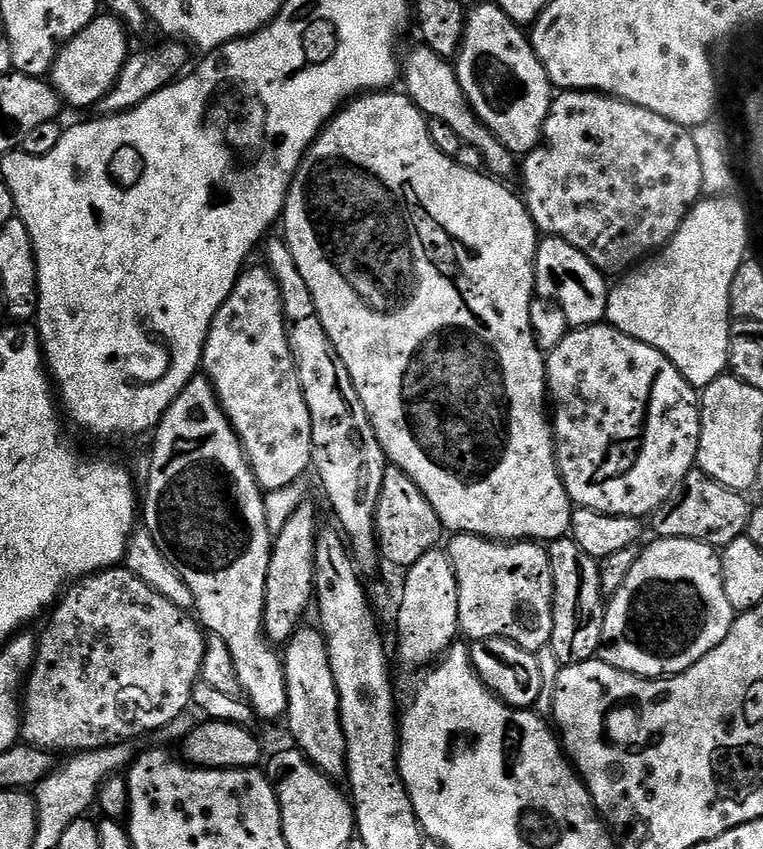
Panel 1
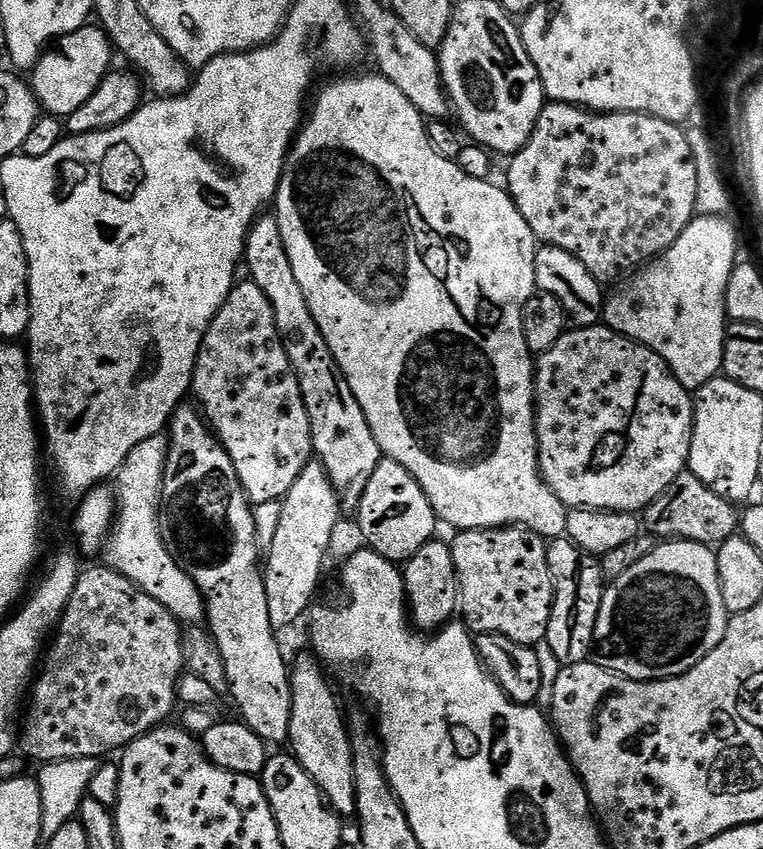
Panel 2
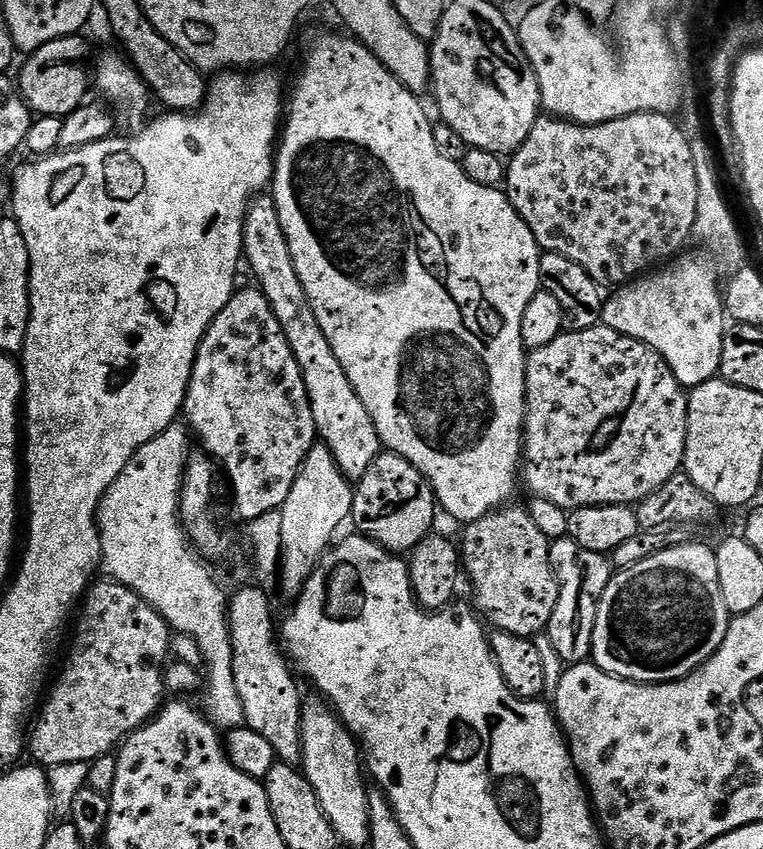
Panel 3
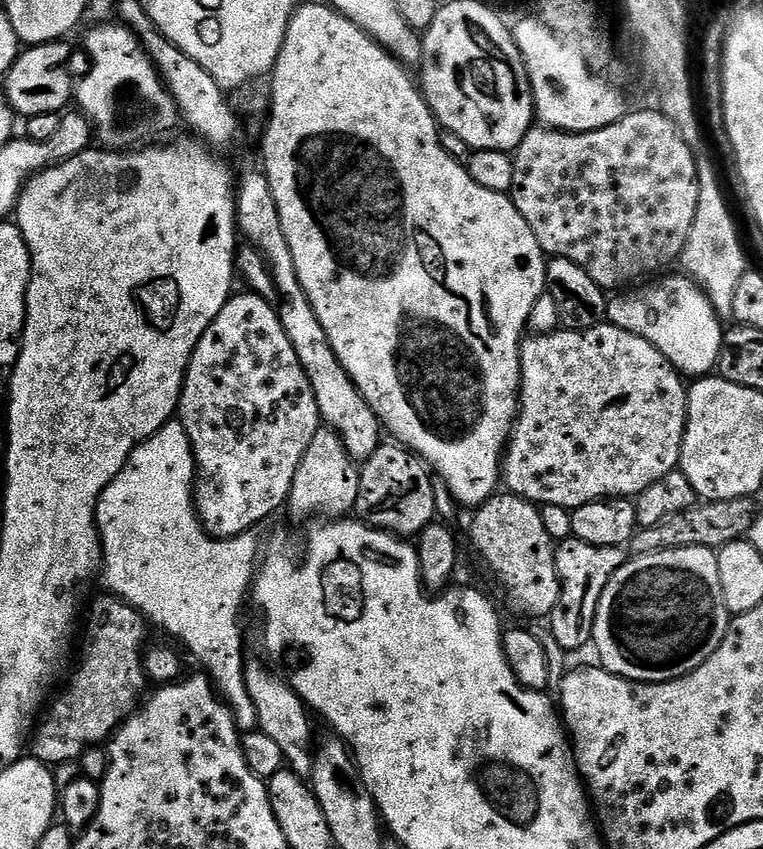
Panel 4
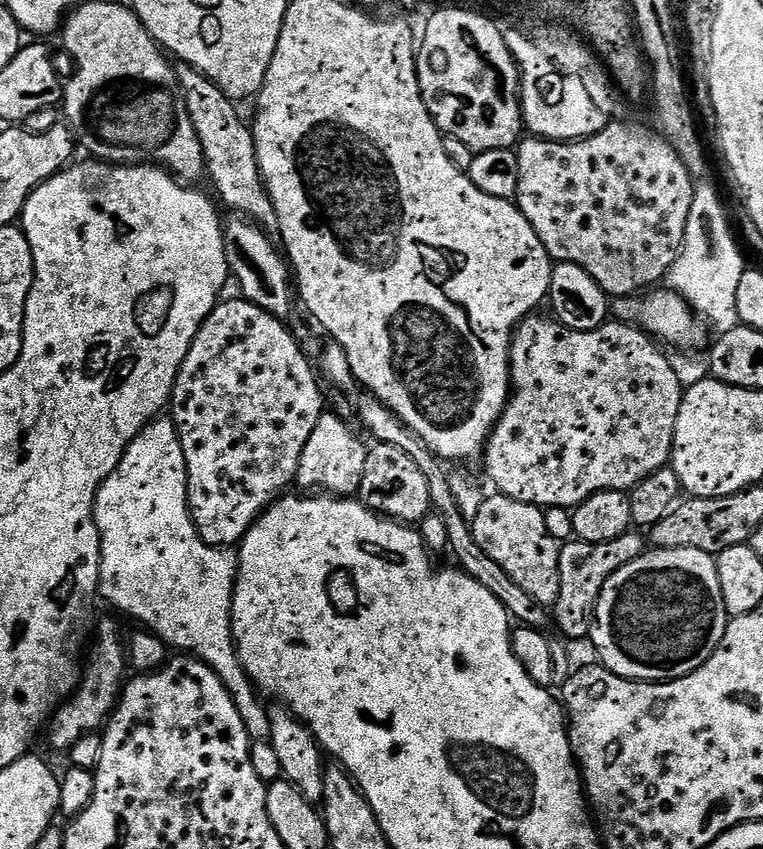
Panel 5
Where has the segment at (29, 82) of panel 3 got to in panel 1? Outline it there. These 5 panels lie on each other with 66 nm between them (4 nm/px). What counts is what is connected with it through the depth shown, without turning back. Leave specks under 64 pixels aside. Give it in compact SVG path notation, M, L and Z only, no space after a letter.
M98 14L74 38L64 43L56 61L52 63L50 83L61 101L72 108L93 108L118 82L118 74L128 61L129 29L117 16Z

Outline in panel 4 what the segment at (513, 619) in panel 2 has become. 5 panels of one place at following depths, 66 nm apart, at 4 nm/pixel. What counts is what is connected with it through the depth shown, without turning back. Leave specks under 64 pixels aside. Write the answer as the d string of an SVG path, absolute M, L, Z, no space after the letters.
M494 494L479 508L475 509L472 520L472 544L484 564L496 575L498 583L504 587L508 600L524 616L551 617L558 606L560 597L560 579L556 573L556 544L546 530L543 511L530 500L511 494Z

